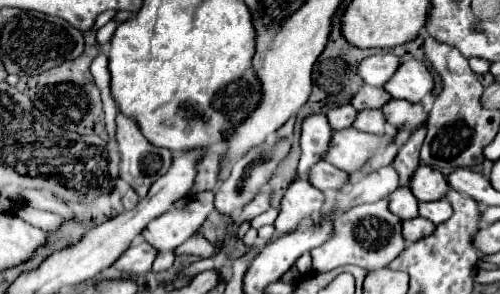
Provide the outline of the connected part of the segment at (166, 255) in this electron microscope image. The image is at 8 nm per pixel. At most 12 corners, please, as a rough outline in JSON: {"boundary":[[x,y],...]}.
{"boundary":[[213,192],[163,212],[141,236],[157,250],[153,272],[173,264],[175,248],[195,234]]}

